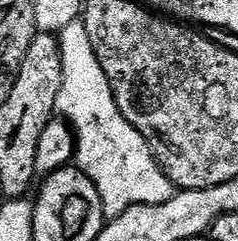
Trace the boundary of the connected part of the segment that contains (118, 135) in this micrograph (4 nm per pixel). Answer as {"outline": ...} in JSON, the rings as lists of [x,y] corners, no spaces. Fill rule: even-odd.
{"outline":[[[81,18],[60,32],[58,44],[62,54],[62,84],[56,97],[56,111],[74,129],[76,166],[96,185],[103,216],[111,220],[130,207],[160,205],[171,199],[176,188],[154,160],[142,134],[120,113]]]}

